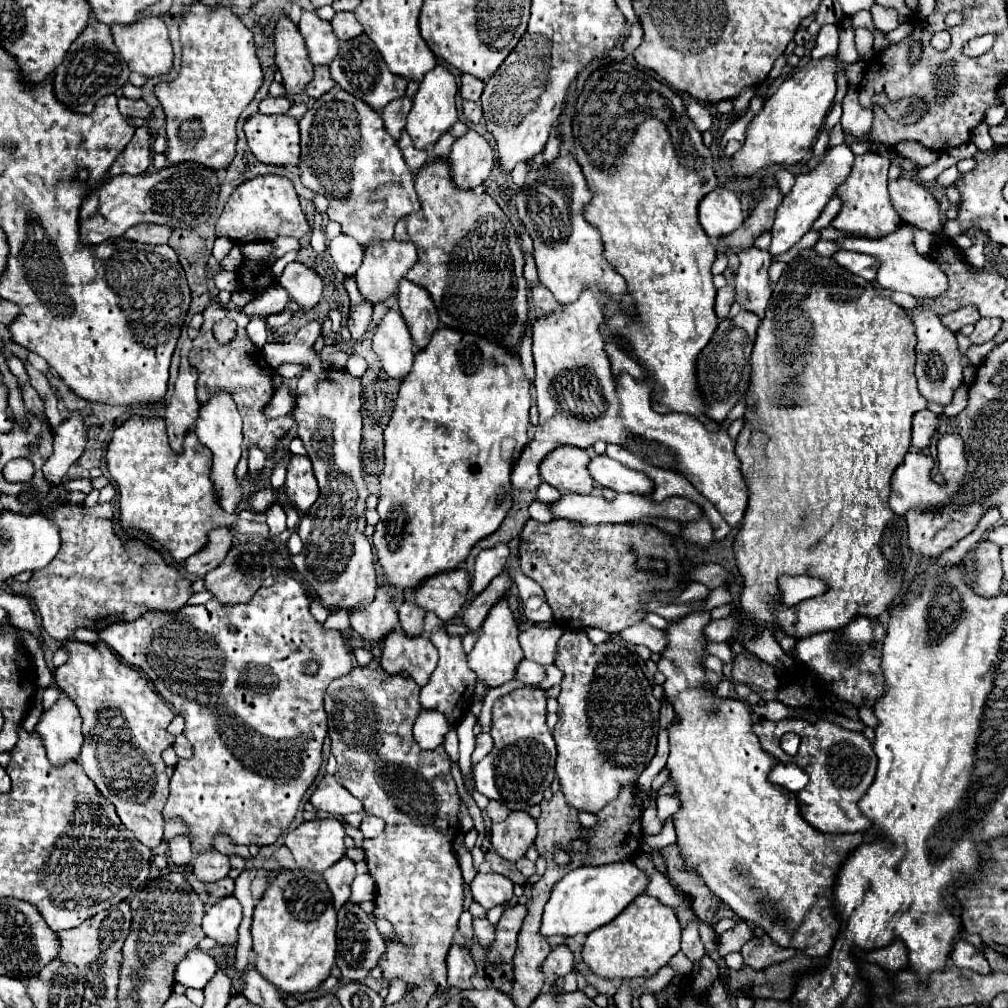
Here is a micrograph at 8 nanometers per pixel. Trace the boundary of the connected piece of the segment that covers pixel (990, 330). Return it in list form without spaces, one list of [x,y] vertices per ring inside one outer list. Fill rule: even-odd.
[[[979,319],[979,323],[975,323],[975,331],[969,335],[969,339],[975,345],[981,345],[999,333],[1001,323],[1003,321],[999,321],[999,319]]]

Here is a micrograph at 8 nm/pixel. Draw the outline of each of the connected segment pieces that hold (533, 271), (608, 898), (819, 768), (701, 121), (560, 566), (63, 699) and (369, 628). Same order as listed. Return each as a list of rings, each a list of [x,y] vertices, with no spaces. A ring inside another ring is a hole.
[[[524,253],[525,266],[524,266],[524,277],[528,284],[532,286],[538,280],[538,274],[536,264],[532,255]]]
[[[619,861],[599,867],[577,867],[571,869],[551,891],[551,897],[545,905],[541,935],[563,935],[573,937],[577,933],[591,933],[609,921],[613,921],[637,895],[647,887],[647,875],[635,867],[633,861]]]
[[[789,717],[777,723],[761,719],[753,725],[753,731],[767,753],[775,755],[779,761],[799,765],[809,775],[809,783],[799,791],[799,809],[809,825],[823,833],[855,833],[871,827],[871,821],[857,807],[857,801],[869,789],[877,769],[877,757],[867,737],[823,719],[811,723],[807,719]],[[785,733],[797,733],[801,737],[799,753],[795,757],[781,749],[781,737]]]
[[[691,101],[691,103],[687,105],[687,109],[685,109],[685,111],[687,111],[689,119],[695,123],[695,127],[697,127],[699,131],[707,131],[707,129],[711,127],[713,115],[711,115],[709,105],[699,103],[699,101]]]
[[[533,519],[527,521],[521,533],[519,543],[519,561],[521,571],[537,581],[547,597],[547,603],[553,609],[555,621],[571,631],[597,627],[607,633],[619,633],[629,625],[635,625],[645,615],[639,609],[639,593],[641,591],[669,591],[679,583],[681,565],[677,557],[677,549],[669,545],[669,539],[653,525],[579,525],[566,519],[553,519],[551,523],[537,523]],[[637,557],[659,557],[667,563],[667,573],[659,575],[653,571],[637,569]]]
[[[59,689],[57,703],[41,715],[37,733],[43,737],[47,757],[53,765],[79,759],[79,749],[83,743],[79,709],[75,709],[75,703],[67,697],[67,693],[63,693],[63,689]]]
[[[379,587],[375,599],[369,605],[351,609],[351,627],[365,639],[381,641],[391,629],[397,627],[397,609],[387,593],[387,587]]]

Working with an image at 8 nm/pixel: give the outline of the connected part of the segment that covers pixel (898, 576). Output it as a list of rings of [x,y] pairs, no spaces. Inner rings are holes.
[[[805,249],[795,257],[787,271],[781,275],[781,279],[773,287],[773,297],[767,307],[767,315],[761,321],[757,329],[755,347],[751,353],[751,385],[747,391],[749,409],[745,413],[747,425],[753,425],[753,429],[761,431],[767,437],[765,443],[765,457],[763,465],[755,465],[755,461],[741,461],[741,469],[761,471],[763,477],[743,477],[745,485],[749,489],[749,503],[743,515],[743,523],[739,527],[739,533],[733,543],[735,559],[739,573],[743,577],[743,593],[741,593],[741,609],[743,615],[749,617],[753,627],[753,637],[759,637],[763,631],[771,631],[773,635],[777,631],[783,631],[789,637],[801,639],[807,635],[823,633],[823,631],[839,631],[847,623],[851,623],[857,617],[869,617],[877,619],[881,613],[889,611],[893,601],[901,595],[903,589],[903,573],[911,561],[911,553],[907,547],[907,525],[905,517],[893,513],[889,509],[889,493],[891,493],[891,477],[897,469],[897,465],[903,461],[903,455],[911,447],[911,419],[917,411],[927,407],[927,401],[923,401],[923,395],[917,389],[917,381],[913,375],[915,367],[915,327],[913,321],[905,315],[905,309],[895,305],[889,297],[881,297],[875,293],[873,283],[865,281],[863,277],[855,277],[849,271],[841,269],[835,261],[829,257],[817,257],[813,249]],[[779,575],[811,575],[827,583],[827,591],[823,595],[805,599],[797,605],[785,605],[781,601],[779,591]]]

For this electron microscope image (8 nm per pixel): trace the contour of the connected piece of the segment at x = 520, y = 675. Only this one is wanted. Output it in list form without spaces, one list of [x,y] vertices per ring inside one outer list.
[[[523,659],[519,665],[517,665],[517,671],[515,671],[515,679],[523,681],[525,685],[539,685],[545,677],[545,669],[539,665],[539,663],[533,663],[533,661],[527,661]]]

